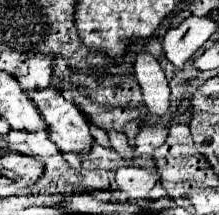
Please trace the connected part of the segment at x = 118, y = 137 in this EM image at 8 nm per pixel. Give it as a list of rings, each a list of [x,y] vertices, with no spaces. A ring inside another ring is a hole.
[[[111,130],[111,132],[109,132],[109,140],[111,140],[111,148],[113,148],[119,156],[123,156],[123,158],[135,158],[135,156],[137,156],[135,148],[127,144],[127,138],[125,138],[123,132]]]

